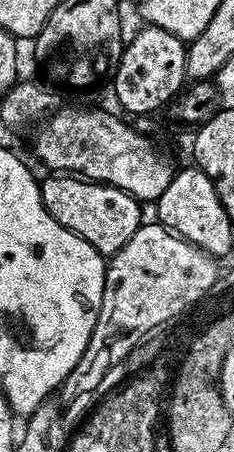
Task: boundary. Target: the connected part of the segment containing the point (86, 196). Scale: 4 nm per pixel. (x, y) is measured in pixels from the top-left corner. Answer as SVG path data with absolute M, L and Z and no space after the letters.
M79 176L48 177L52 178L43 179L40 182L40 195L42 204L46 204L46 212L50 212L50 216L54 216L54 220L58 220L58 224L62 224L62 228L82 236L82 240L86 240L86 244L94 247L99 254L105 256L116 254L122 248L122 244L126 244L126 240L130 240L130 236L134 236L134 232L138 232L138 228L142 224L142 217L140 218L142 206L137 199L124 190L106 186L103 182L90 182Z

